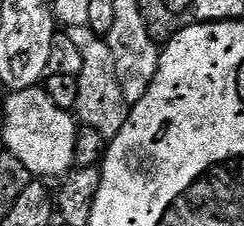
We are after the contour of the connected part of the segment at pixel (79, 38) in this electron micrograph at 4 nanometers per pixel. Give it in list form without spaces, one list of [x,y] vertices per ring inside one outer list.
[[[72,26],[66,32],[72,44],[80,48],[80,57],[84,64],[78,73],[78,87],[80,96],[76,96],[76,118],[79,123],[88,128],[96,128],[100,136],[107,140],[115,138],[124,128],[128,103],[124,100],[124,92],[120,92],[120,80],[116,76],[116,60],[112,60],[112,48],[105,37],[94,34],[89,26]]]

